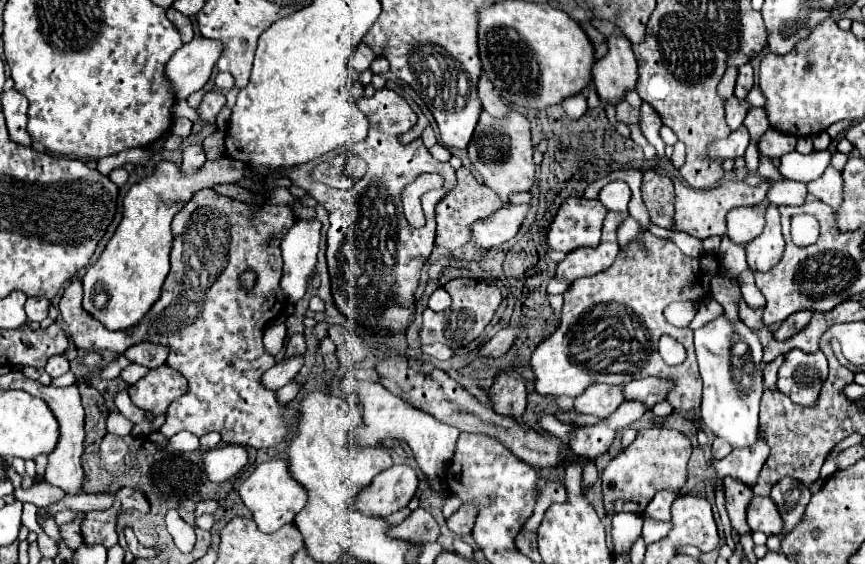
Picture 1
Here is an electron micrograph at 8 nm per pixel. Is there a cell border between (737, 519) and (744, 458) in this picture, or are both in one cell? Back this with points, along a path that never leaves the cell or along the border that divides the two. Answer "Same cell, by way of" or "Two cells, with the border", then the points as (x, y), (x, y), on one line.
Two cells, with the border (733, 531), (728, 511), (726, 511), (724, 478), (727, 476), (736, 478), (752, 489)

